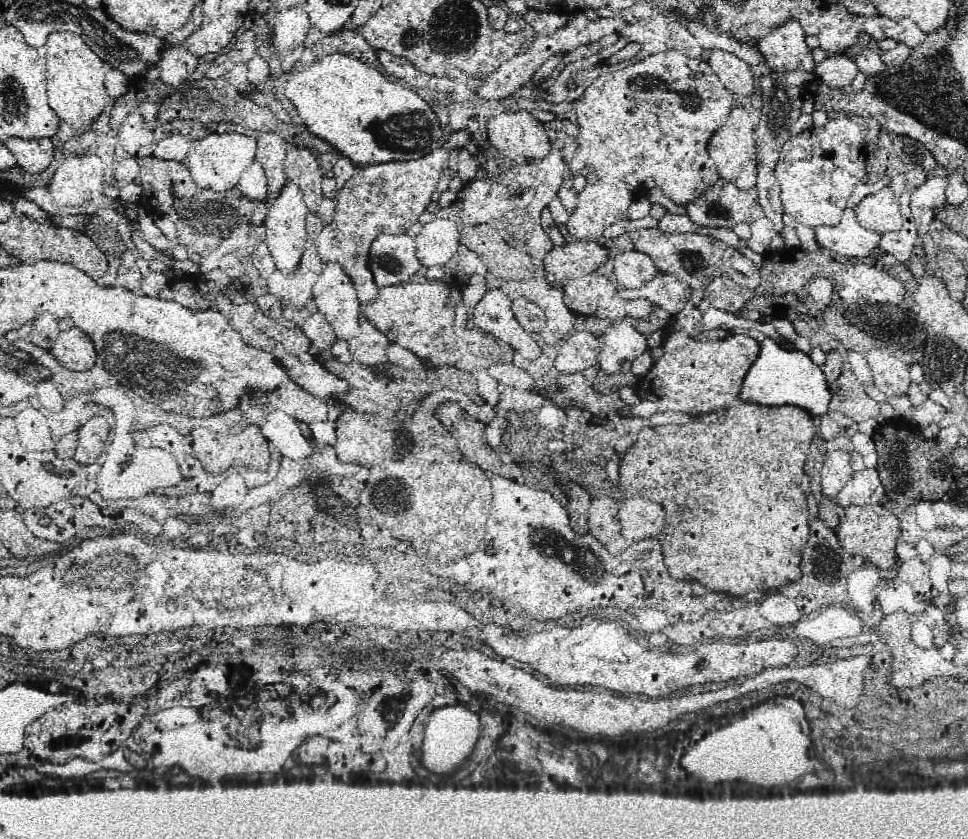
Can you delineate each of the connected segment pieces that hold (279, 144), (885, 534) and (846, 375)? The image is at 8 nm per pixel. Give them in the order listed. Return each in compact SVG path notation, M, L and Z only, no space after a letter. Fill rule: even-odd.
M274 132L260 134L256 138L256 142L258 142L256 160L260 162L260 166L264 168L264 172L268 176L270 198L274 198L278 194L278 190L282 188L282 184L286 182L284 160L286 160L286 154L290 152L290 144Z
M870 504L870 506L844 506L840 514L840 526L838 526L838 538L840 544L850 554L860 554L862 558L870 560L872 564L880 568L890 568L894 562L894 548L898 538L900 520L894 512L890 512L882 504Z
M842 368L840 376L828 384L832 392L830 408L838 410L854 420L866 420L876 418L880 412L878 402L874 402L864 386L856 380L856 376L850 372L850 368Z

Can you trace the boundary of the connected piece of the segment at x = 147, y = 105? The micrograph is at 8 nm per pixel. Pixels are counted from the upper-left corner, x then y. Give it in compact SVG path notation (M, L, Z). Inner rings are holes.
M146 100L138 110L140 110L142 116L148 120L148 128L152 130L152 128L154 128L154 120L156 120L156 112L158 112L158 106L156 106L152 100Z

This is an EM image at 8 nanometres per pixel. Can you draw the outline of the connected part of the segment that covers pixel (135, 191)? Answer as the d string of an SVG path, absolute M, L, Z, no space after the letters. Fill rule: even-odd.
M136 184L122 186L122 188L120 188L120 198L126 202L138 201L141 194L142 188L136 186Z

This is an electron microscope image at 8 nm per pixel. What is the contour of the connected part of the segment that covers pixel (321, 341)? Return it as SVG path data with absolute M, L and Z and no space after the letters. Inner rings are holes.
M312 312L306 322L302 324L302 332L310 338L310 342L314 346L318 346L320 350L328 350L330 348L330 342L336 340L334 336L334 330L330 326L330 322L326 320L326 316L322 312Z

